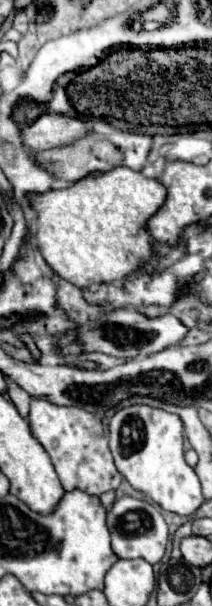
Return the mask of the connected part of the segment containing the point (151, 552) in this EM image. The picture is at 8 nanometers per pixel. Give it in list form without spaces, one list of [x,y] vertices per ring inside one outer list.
[[[122,496],[108,510],[108,530],[112,540],[112,550],[118,558],[142,558],[150,564],[162,560],[168,546],[168,526],[156,506],[146,500],[132,496]]]

